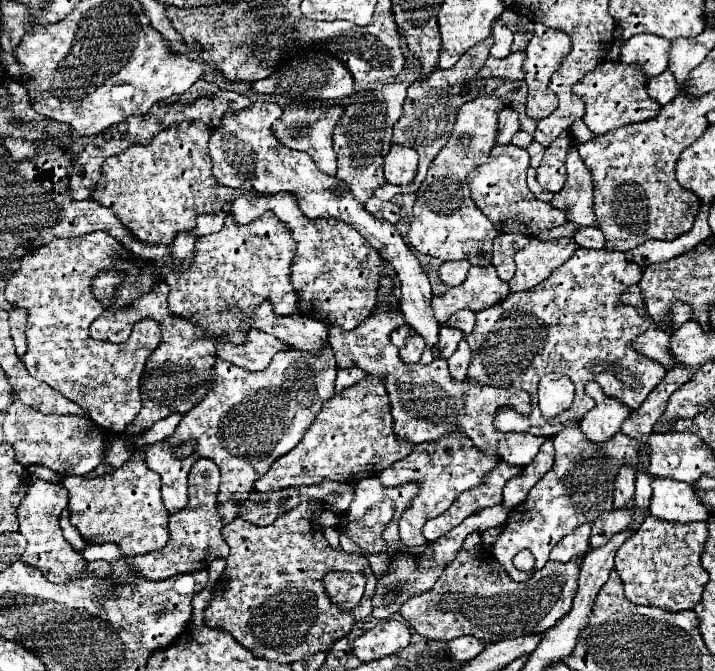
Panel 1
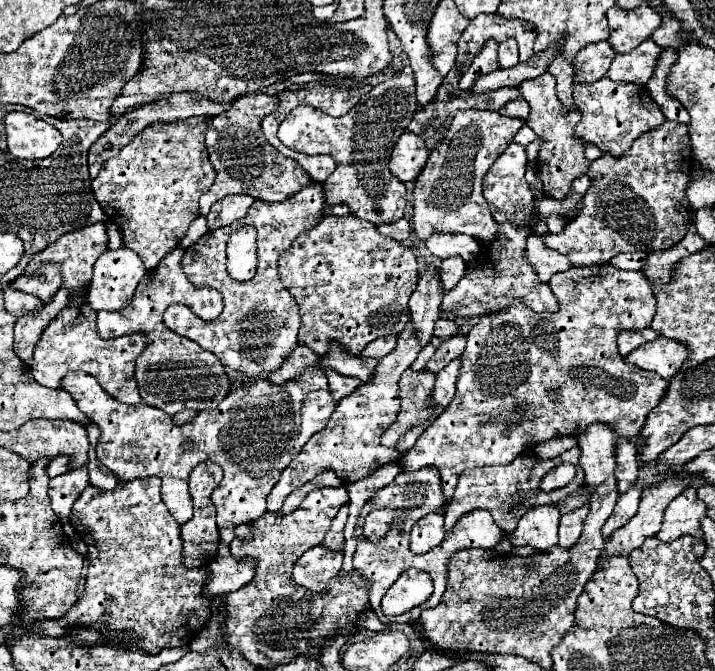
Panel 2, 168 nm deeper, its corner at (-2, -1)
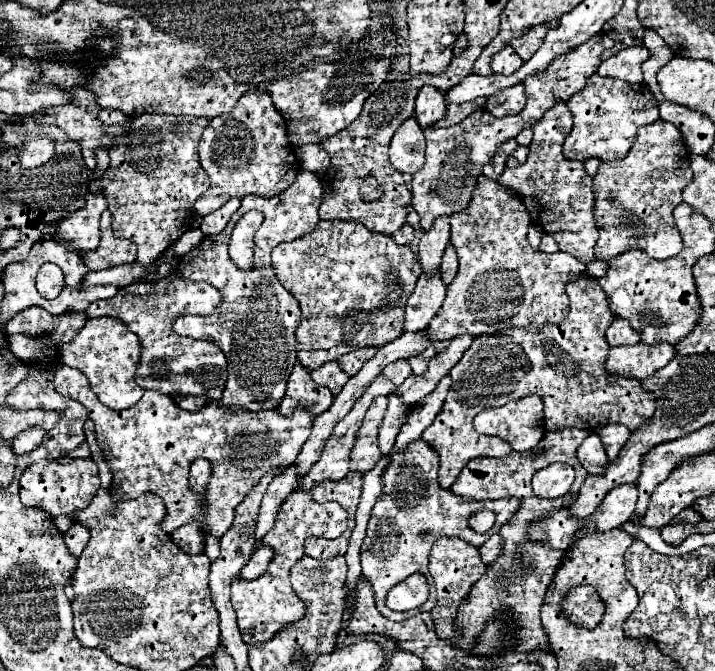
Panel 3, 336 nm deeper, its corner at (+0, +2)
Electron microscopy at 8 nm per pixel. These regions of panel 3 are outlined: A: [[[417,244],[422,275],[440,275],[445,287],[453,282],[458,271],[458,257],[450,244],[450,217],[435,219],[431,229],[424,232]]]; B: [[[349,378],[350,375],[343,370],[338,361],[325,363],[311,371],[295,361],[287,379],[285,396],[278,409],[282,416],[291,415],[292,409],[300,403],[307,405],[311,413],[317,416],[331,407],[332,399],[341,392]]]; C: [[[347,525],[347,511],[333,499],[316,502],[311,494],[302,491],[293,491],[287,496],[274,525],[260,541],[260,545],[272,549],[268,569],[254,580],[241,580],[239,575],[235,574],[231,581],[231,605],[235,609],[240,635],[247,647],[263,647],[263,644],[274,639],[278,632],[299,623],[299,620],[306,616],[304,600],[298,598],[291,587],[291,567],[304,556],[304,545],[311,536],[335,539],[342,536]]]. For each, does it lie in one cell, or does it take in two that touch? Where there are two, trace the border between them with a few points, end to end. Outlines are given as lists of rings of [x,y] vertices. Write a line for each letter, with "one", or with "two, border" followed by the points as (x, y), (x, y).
A: two, border (449, 244), (442, 251), (439, 261), (439, 273)
B: two, border (310, 371), (310, 377), (316, 383), (324, 385), (333, 397)
C: one

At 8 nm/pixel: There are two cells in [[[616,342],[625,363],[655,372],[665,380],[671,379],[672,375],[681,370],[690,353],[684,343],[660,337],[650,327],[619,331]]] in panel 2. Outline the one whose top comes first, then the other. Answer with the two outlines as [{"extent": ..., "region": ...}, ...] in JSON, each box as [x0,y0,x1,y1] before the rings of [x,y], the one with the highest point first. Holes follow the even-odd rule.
[{"extent":[616,327,659,357],"region":[[[650,327],[640,330],[622,330],[619,331],[616,339],[617,348],[621,357],[629,356],[634,349],[640,345],[654,341],[659,337],[659,333]]]},{"extent":[625,337,689,380],"region":[[[657,337],[654,341],[645,343],[625,356],[625,363],[635,365],[639,369],[657,373],[665,380],[681,370],[685,359],[689,356],[688,346],[674,339]]]}]

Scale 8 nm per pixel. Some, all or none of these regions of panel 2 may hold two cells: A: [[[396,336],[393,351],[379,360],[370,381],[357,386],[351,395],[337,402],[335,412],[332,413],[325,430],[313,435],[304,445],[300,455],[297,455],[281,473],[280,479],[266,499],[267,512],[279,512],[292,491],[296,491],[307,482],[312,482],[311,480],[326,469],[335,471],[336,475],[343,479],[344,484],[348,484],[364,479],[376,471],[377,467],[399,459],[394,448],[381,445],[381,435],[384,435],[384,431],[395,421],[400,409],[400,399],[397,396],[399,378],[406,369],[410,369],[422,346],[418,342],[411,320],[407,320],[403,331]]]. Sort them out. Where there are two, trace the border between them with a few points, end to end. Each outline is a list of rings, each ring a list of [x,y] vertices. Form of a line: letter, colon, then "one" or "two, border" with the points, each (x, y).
A: one

